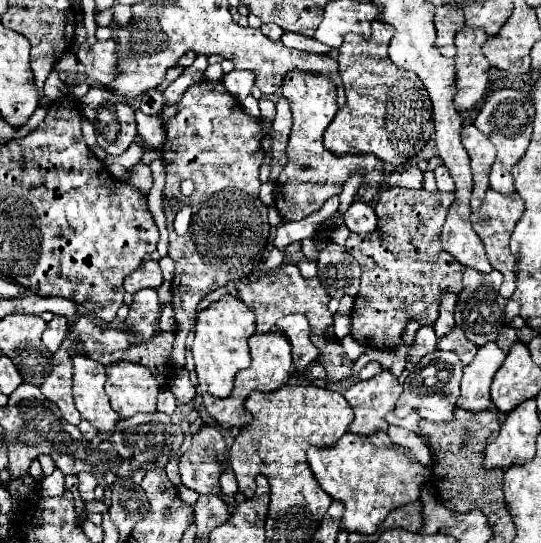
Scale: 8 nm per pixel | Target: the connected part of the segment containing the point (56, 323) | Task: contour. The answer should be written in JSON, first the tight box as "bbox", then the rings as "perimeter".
{"bbox":[42,316,68,352],"perimeter":[[[54,316],[48,324],[46,324],[46,330],[42,334],[42,342],[46,344],[46,348],[50,352],[56,352],[64,340],[68,332],[68,320],[66,316]]]}

